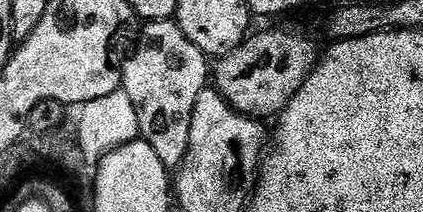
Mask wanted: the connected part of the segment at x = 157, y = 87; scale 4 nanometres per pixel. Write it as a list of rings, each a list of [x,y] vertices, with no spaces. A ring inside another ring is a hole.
[[[148,22],[142,27],[135,51],[121,62],[121,87],[133,100],[137,112],[139,138],[157,152],[168,171],[178,171],[189,148],[189,128],[193,124],[193,108],[197,96],[209,86],[209,59],[181,32],[178,22]]]

